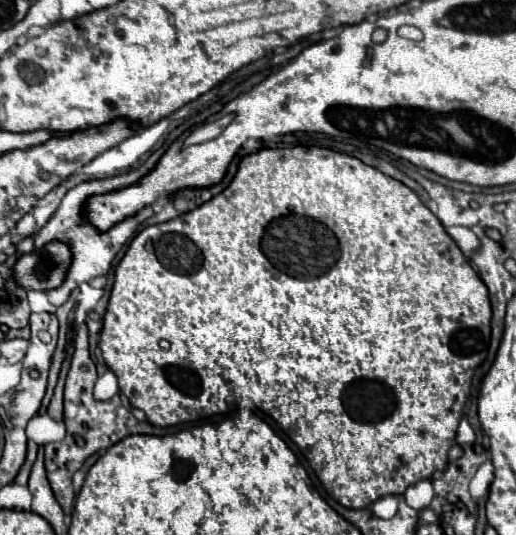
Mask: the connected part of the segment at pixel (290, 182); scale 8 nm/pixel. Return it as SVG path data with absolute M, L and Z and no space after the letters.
M298 145L298 147L286 147L286 149L260 149L256 153L246 155L240 161L236 177L232 179L232 183L218 197L210 199L208 203L204 203L204 205L196 207L194 211L188 211L188 213L184 213L184 215L180 215L180 217L176 217L172 221L146 227L134 237L134 241L130 243L124 259L116 267L116 279L114 279L114 287L112 287L112 293L110 293L108 309L106 309L106 315L104 315L104 325L102 325L102 331L100 331L100 351L102 351L102 357L104 357L106 365L108 365L108 369L112 369L116 373L118 383L120 383L120 391L128 397L132 407L144 411L146 419L152 425L170 427L170 425L178 425L178 423L200 423L200 421L212 419L214 415L228 415L230 413L230 417L236 417L242 411L270 415L286 431L286 435L298 445L298 449L304 453L304 457L308 459L310 467L314 469L314 473L318 475L318 479L322 481L326 491L340 505L344 505L348 509L366 509L376 499L386 497L386 495L402 495L410 485L414 485L414 483L418 483L422 479L434 477L434 471L438 473L438 471L446 469L448 451L456 441L456 429L458 429L458 423L460 423L462 413L464 413L466 397L470 393L472 373L486 359L486 349L488 349L491 333L491 317L492 307L489 293L488 289L484 287L482 279L476 275L472 265L464 259L464 255L458 249L458 245L444 231L444 227L438 221L438 217L418 199L418 195L412 189L408 189L404 183L380 173L378 169L362 163L360 159L354 159L354 157L348 157L344 153L336 153L336 151L324 149L324 147L302 147L302 145Z

